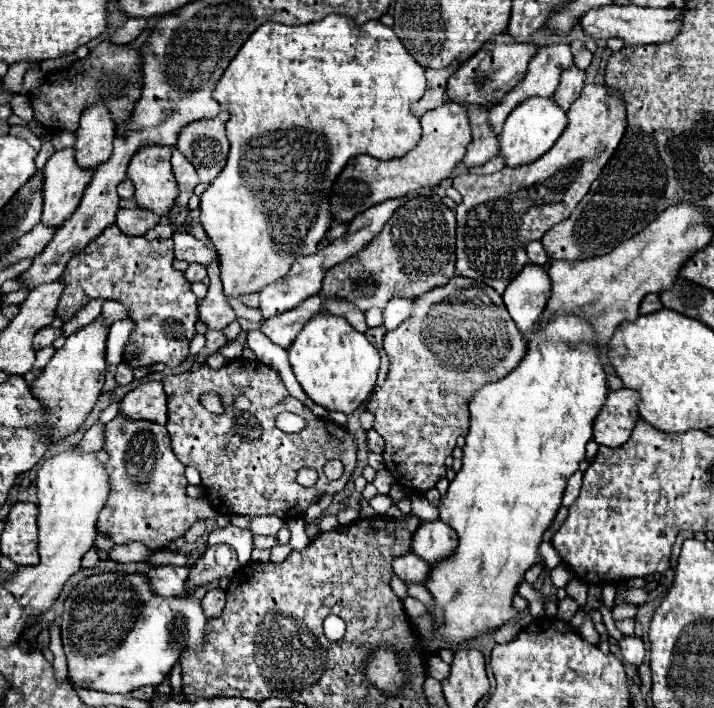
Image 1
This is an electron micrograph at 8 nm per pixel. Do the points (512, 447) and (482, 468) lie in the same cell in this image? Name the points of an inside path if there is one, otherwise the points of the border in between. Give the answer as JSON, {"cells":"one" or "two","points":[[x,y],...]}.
{"cells":"one","points":[[493,453]]}

